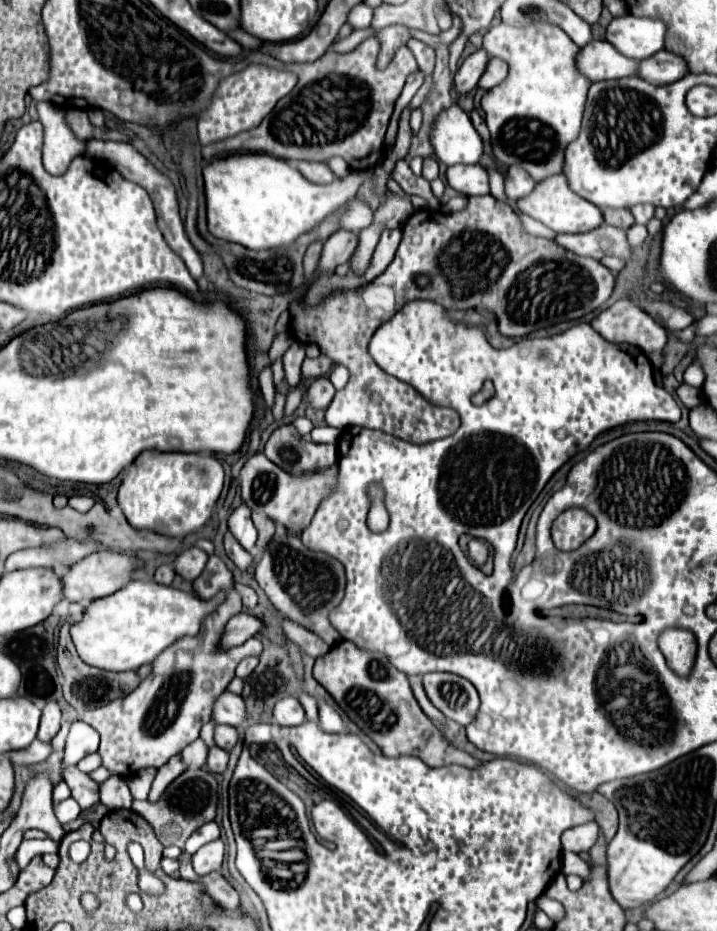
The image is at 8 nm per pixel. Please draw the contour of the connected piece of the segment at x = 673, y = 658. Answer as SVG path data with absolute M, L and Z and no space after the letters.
M668 628L658 636L658 648L676 674L688 674L696 658L696 638L690 630Z

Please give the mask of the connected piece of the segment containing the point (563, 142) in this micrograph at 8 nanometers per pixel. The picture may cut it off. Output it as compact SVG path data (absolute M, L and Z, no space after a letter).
M500 22L484 34L484 48L508 62L508 78L482 98L492 154L500 164L524 168L536 182L560 174L568 142L578 138L590 80L576 68L578 46L550 22L522 26Z

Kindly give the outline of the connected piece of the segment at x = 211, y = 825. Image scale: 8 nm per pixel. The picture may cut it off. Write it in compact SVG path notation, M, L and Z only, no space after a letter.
M208 822L206 826L198 828L198 830L190 836L190 840L186 842L184 850L186 850L186 852L190 852L190 854L194 854L200 846L204 846L204 844L208 844L208 842L216 840L216 838L220 838L220 830L218 830L216 822Z

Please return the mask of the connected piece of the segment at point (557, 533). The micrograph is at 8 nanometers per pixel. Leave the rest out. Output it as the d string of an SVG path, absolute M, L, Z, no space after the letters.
M582 508L564 510L552 524L554 546L562 552L580 548L596 532L596 520Z

